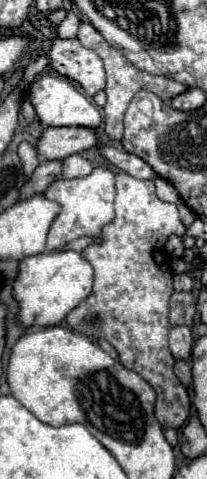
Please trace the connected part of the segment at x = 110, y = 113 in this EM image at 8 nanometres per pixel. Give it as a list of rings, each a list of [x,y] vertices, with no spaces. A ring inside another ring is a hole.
[[[85,21],[79,23],[79,35],[77,35],[77,39],[81,41],[83,47],[93,49],[103,59],[105,73],[107,73],[107,87],[105,87],[105,95],[107,95],[107,103],[105,103],[105,133],[113,141],[121,141],[121,137],[123,137],[123,115],[127,111],[129,101],[133,99],[133,95],[137,91],[147,89],[147,91],[153,91],[155,95],[159,95],[163,101],[169,101],[169,99],[173,99],[175,95],[179,95],[179,93],[183,93],[187,89],[183,83],[177,83],[177,81],[173,81],[169,77],[157,77],[157,75],[151,75],[151,73],[145,73],[145,71],[139,71],[137,67],[133,67],[115,47],[111,47],[99,35],[99,31],[91,23],[85,23]]]

